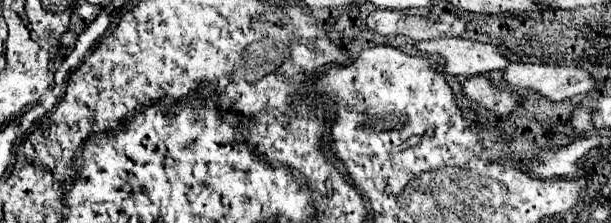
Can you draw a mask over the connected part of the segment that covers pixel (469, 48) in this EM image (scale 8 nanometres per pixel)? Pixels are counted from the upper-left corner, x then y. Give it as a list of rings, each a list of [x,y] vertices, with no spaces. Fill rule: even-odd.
[[[443,38],[415,44],[419,52],[429,56],[441,56],[443,72],[451,76],[479,76],[491,70],[503,70],[509,62],[493,44],[473,42],[465,38]]]

